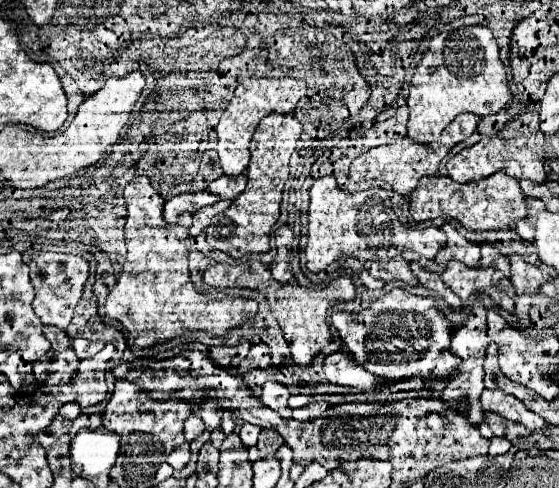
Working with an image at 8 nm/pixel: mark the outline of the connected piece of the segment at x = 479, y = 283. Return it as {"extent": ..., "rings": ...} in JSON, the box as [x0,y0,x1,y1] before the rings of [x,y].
{"extent":[441,262,495,306],"rings":[[[449,262],[445,272],[441,274],[441,280],[445,282],[447,288],[451,288],[463,300],[463,306],[467,306],[467,302],[473,294],[489,290],[493,272],[495,272],[493,268],[473,268],[473,270],[469,270],[461,262]]]}

